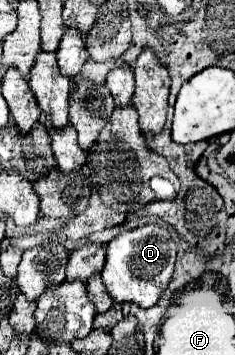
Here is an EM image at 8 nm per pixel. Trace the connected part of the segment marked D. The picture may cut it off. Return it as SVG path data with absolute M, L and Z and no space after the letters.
M146 223L146 225L140 225L136 229L122 231L118 237L114 237L108 243L106 263L104 263L104 269L102 269L102 281L106 285L106 291L110 293L110 297L116 303L130 301L130 303L136 303L136 305L148 309L148 307L156 305L162 291L170 283L172 273L174 273L174 261L176 261L176 243L174 243L170 231L166 227L158 227L158 223Z

